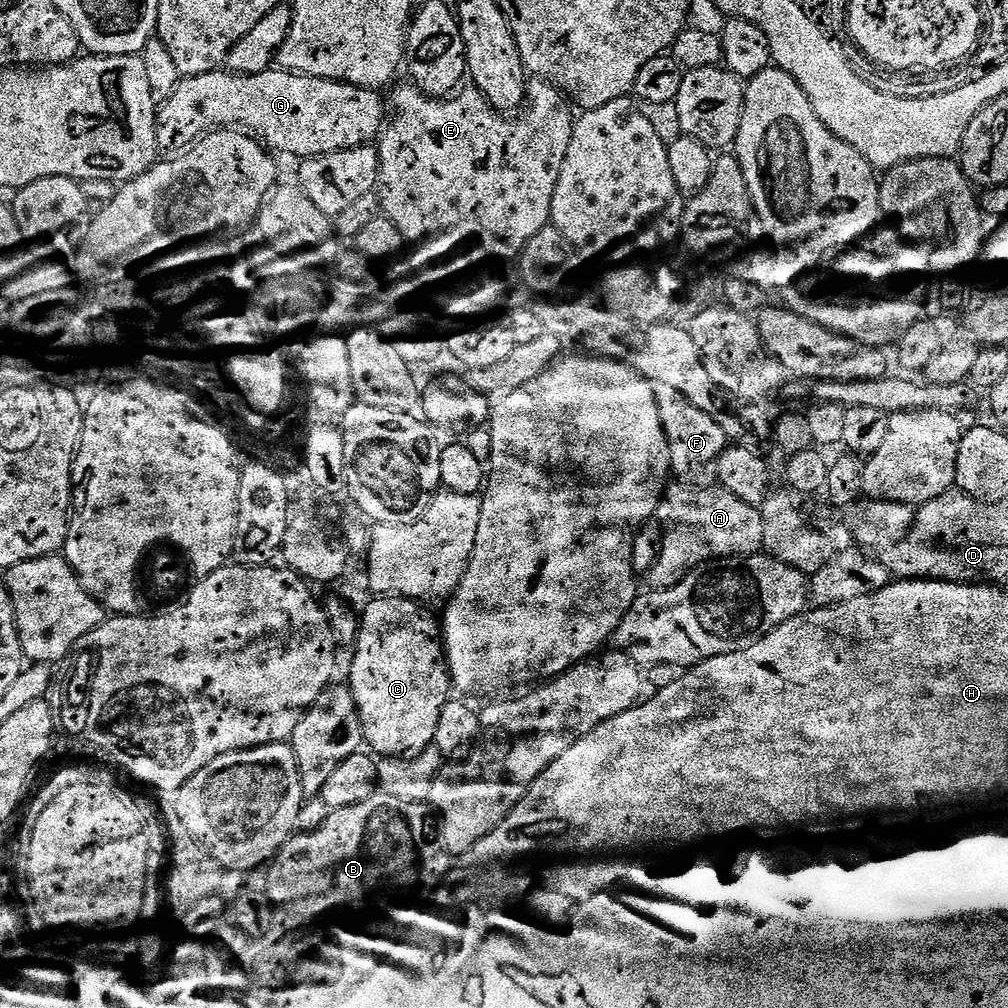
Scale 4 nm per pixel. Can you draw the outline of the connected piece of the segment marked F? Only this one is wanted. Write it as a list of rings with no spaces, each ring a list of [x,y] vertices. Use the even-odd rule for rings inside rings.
[[[660,388],[658,399],[675,479],[680,479],[684,483],[681,485],[688,490],[710,490],[710,482],[718,482],[720,478],[718,462],[730,446],[728,435],[722,426],[718,426],[718,422],[714,422],[714,418],[710,418],[710,414],[702,414],[698,406],[671,388]]]

